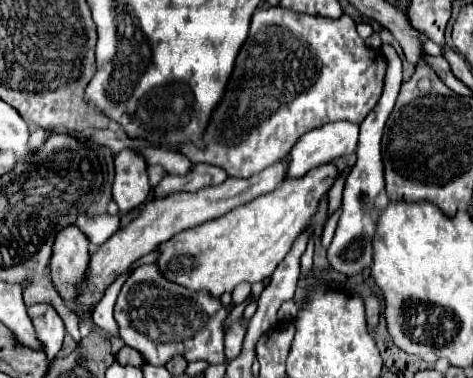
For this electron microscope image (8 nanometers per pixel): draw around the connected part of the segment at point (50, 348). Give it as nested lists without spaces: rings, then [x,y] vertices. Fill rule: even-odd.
[[[43,303],[29,307],[29,317],[33,321],[37,339],[41,341],[45,355],[55,359],[65,337],[65,327],[63,327],[61,317],[51,305],[43,305]]]

